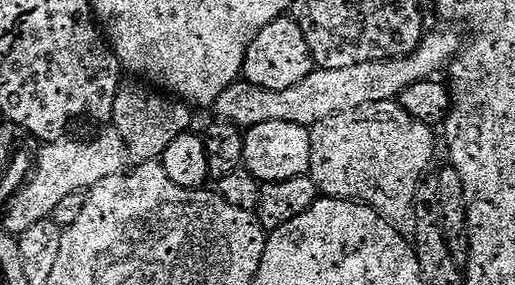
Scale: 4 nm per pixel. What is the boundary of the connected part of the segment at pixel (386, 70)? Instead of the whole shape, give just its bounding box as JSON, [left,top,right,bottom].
[212,31,460,130]

